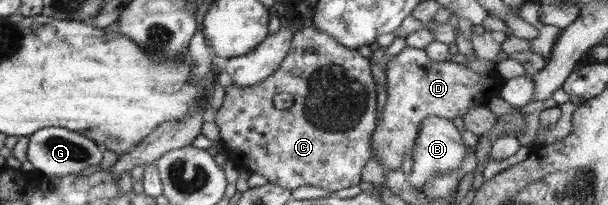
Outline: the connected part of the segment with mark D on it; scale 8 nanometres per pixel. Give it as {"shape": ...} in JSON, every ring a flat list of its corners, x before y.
{"shape":[[485,31,478,36,472,34,473,50,477,58,495,64,494,69,487,74,479,74,470,69,469,63,463,65,450,60,432,60,424,49,411,46,404,47,385,64,387,102,371,137,373,156,379,158,385,169,385,177,390,170,402,168,405,156,411,157,420,125,427,116,440,116,452,121,458,116,464,116,475,106,486,105,490,94,499,94,506,80,496,74,496,63,501,61,498,52,507,36,502,31]]}

